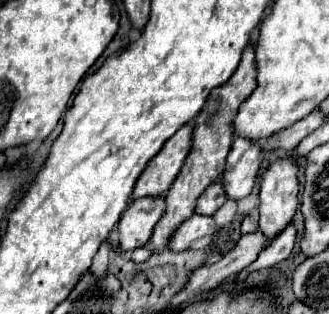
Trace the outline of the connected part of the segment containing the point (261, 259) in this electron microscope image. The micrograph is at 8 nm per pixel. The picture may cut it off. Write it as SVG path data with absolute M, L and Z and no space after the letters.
M289 223L271 243L267 249L261 251L261 255L257 257L257 261L253 261L251 265L243 269L239 274L240 281L244 282L251 271L257 271L260 269L265 269L265 267L271 267L275 263L281 263L289 257L293 245L295 245L295 237L297 237L297 229L293 223Z

